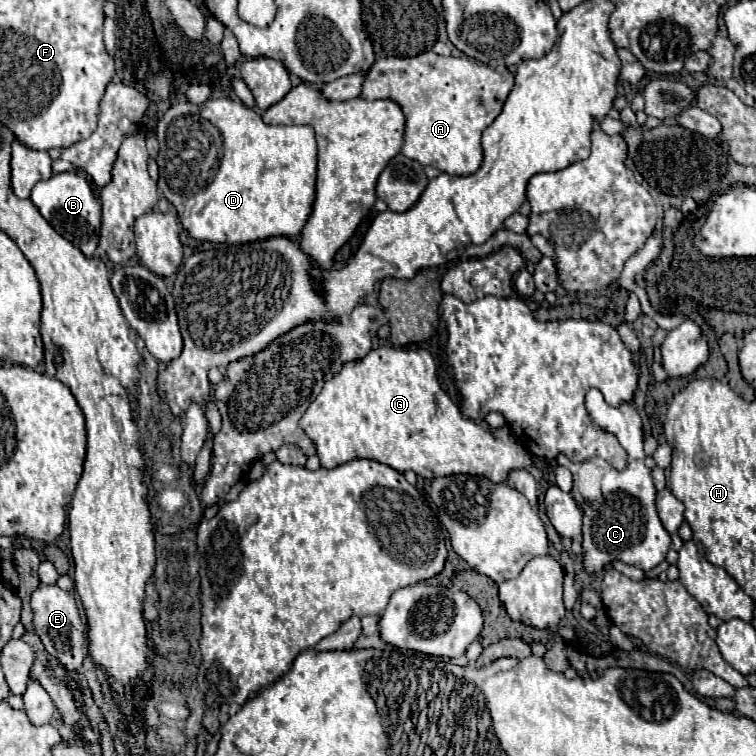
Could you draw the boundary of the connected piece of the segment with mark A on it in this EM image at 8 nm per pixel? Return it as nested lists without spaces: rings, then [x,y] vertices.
[[[425,51],[415,57],[387,57],[373,63],[361,97],[395,99],[407,117],[401,153],[421,165],[437,167],[449,175],[471,175],[483,163],[481,133],[501,113],[513,87],[511,71],[497,71],[465,55],[443,57]]]

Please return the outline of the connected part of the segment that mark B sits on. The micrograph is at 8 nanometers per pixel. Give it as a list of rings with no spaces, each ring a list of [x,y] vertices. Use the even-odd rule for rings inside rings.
[[[55,173],[47,181],[39,181],[31,191],[31,201],[39,209],[39,213],[47,219],[47,223],[67,241],[71,241],[85,257],[93,257],[95,247],[99,243],[101,229],[101,203],[95,197],[89,181],[79,173]]]

